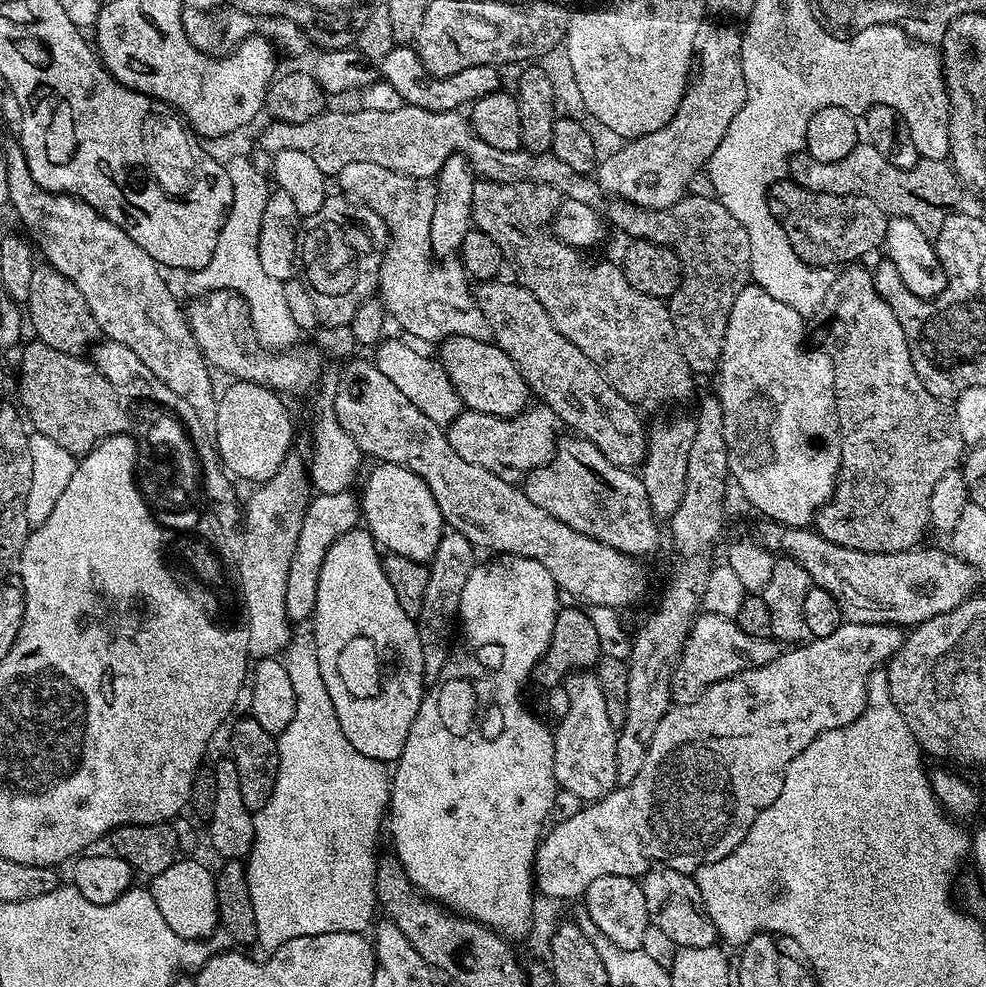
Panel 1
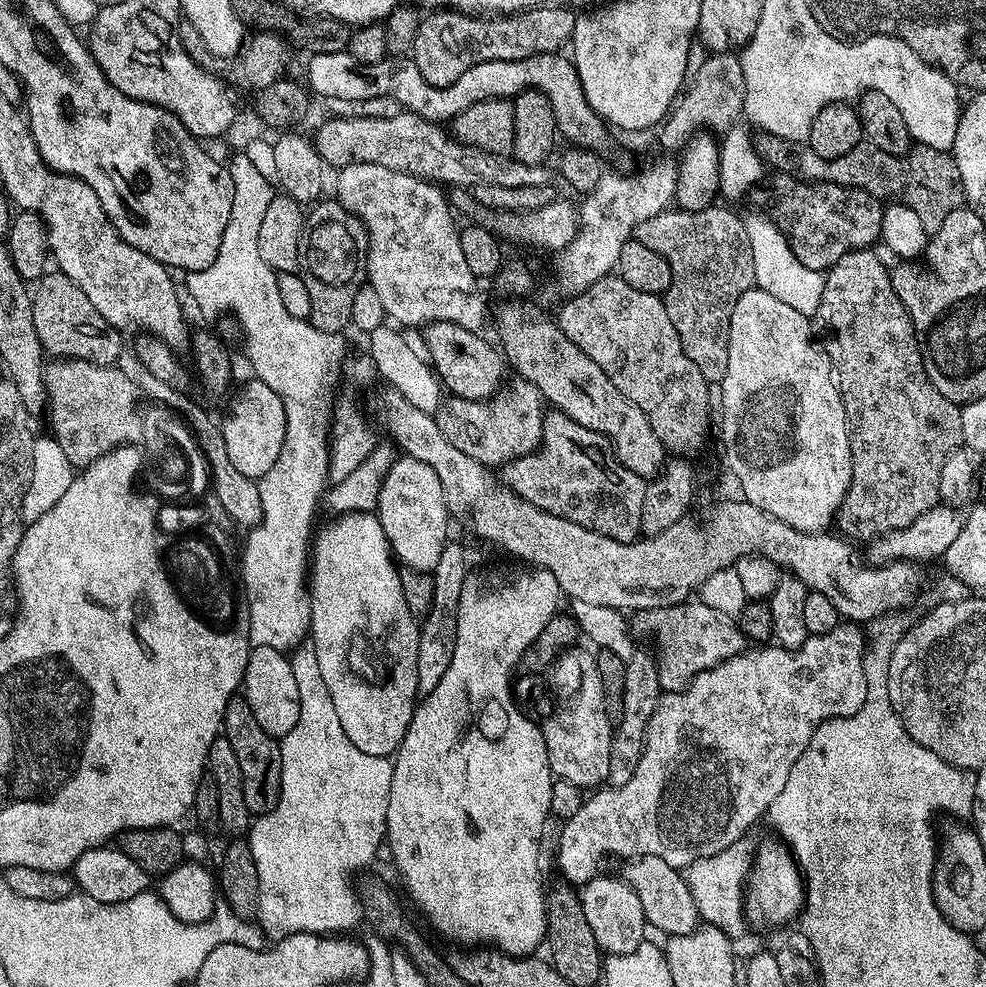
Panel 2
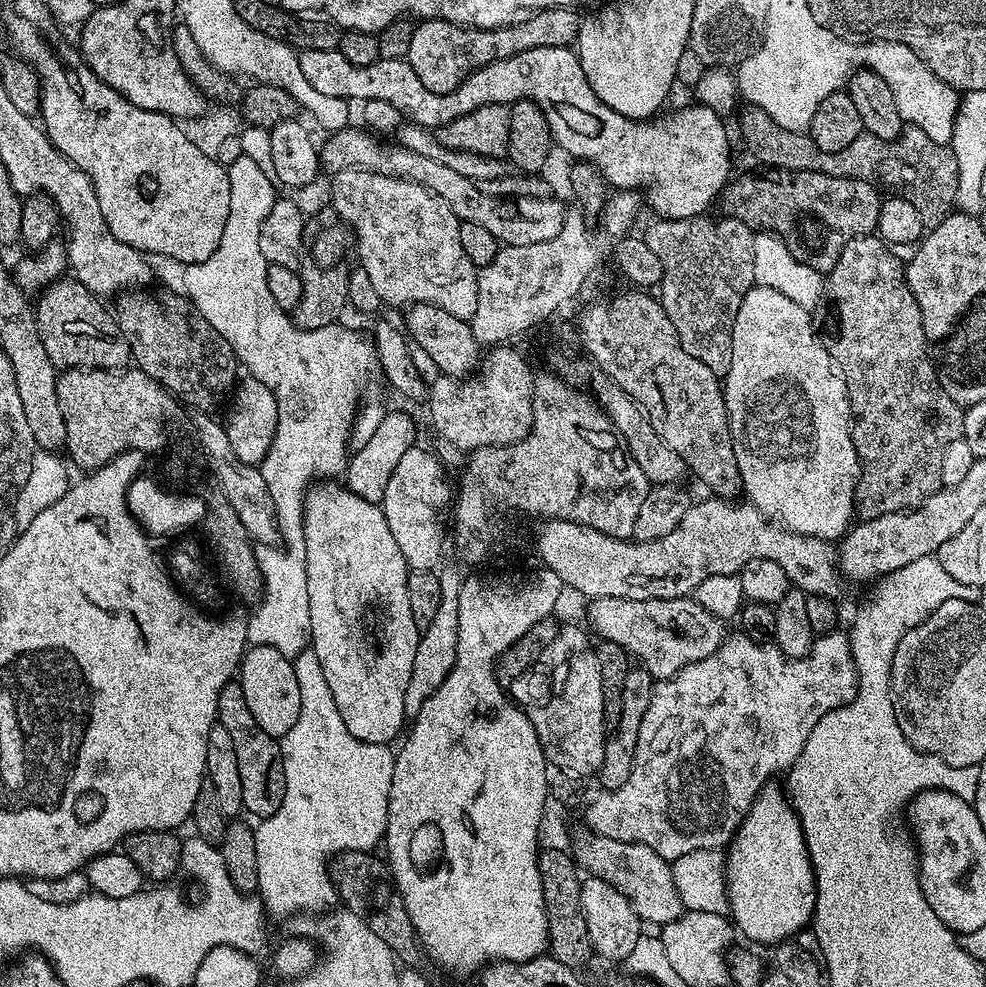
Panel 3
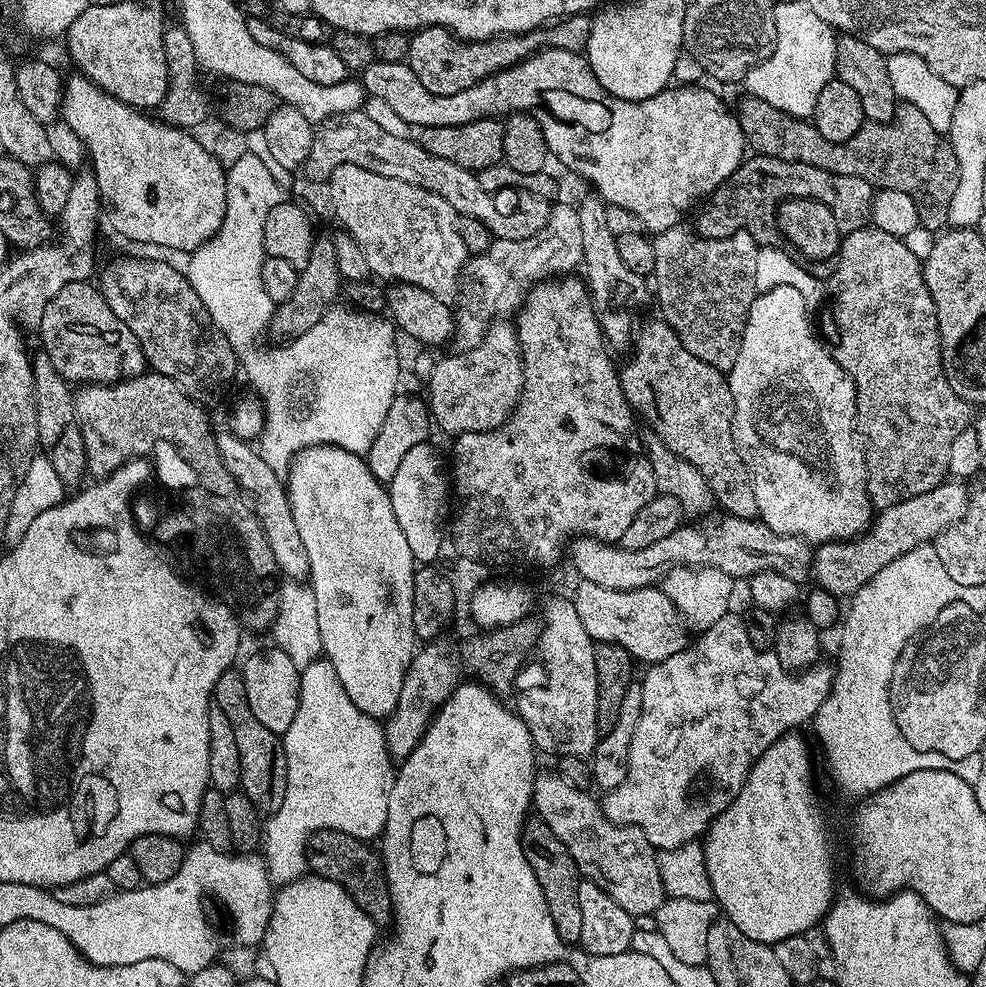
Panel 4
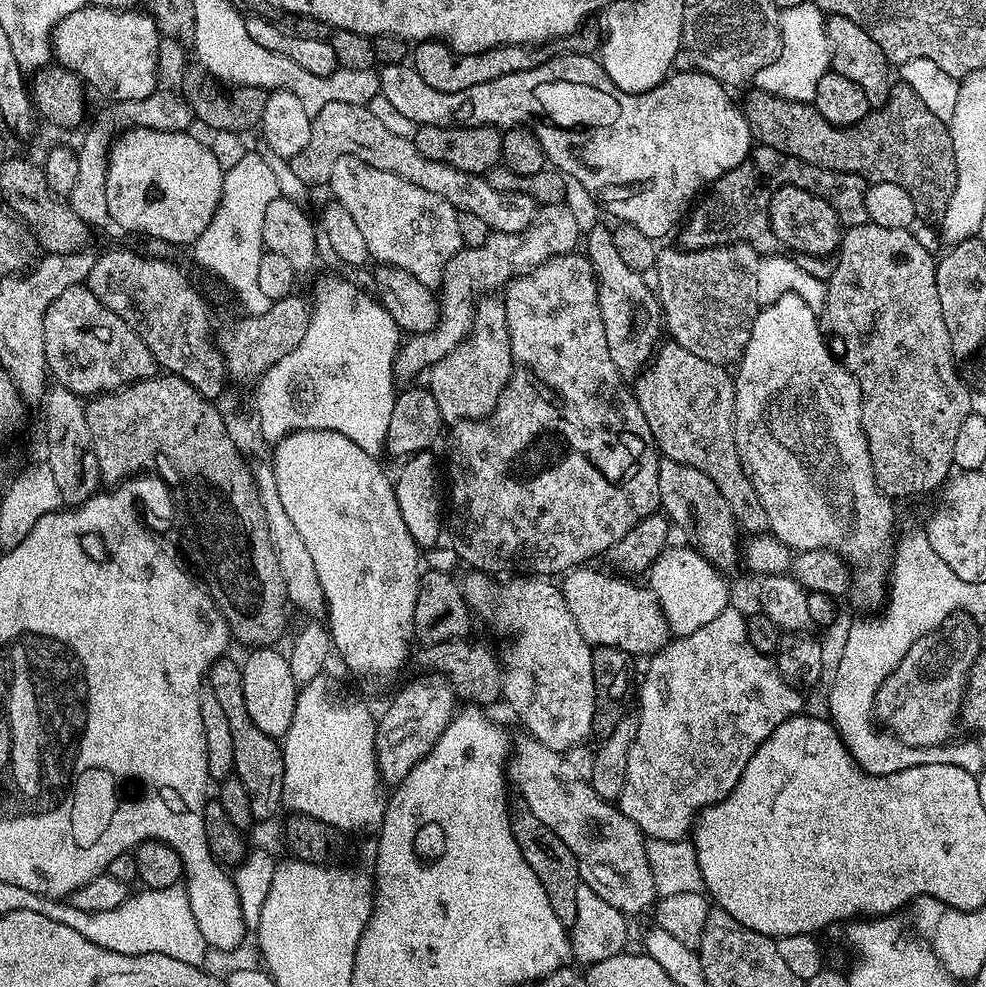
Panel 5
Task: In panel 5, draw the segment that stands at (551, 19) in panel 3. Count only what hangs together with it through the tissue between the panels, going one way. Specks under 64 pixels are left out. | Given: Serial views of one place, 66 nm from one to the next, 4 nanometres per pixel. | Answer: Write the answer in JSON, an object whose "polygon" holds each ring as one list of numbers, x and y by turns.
{"polygon":[[592,22,571,32,569,36,557,36,543,44,507,44,491,48,485,52,455,52,449,44,439,40,422,40,411,49,410,67,422,77,422,82,434,86,434,90,457,92,467,90,470,86,478,86,482,82,494,82,494,78,502,78,506,74,518,74,522,70,534,70,534,66,542,66,550,62,553,56,590,56,599,49,602,32]]}

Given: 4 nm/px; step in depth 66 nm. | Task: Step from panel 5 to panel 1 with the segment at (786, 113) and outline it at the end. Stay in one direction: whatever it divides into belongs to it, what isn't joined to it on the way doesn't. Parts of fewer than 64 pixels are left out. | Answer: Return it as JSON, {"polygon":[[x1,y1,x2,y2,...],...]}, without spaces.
{"polygon":[[867,142,857,144,846,158,838,158,838,162,818,162,818,158,806,150,795,152,788,160,788,176,808,191,870,198,870,202,877,204,889,217,910,218,910,222,930,238,936,237,946,218,953,215,962,191,960,180,948,160,921,158,912,168,899,168,890,166,890,162]]}

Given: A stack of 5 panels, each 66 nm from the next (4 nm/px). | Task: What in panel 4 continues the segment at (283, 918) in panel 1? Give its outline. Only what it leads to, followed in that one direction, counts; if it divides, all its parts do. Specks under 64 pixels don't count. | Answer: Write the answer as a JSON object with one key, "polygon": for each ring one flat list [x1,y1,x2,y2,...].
{"polygon":[[321,658,310,662,300,673,298,714,290,722,290,730,282,734,286,754,286,798,282,806,267,817,262,828,262,855,268,864,273,885,293,884,308,868,306,846,316,832,341,832,365,842,372,842,383,833,390,806,392,781,396,779,394,757,388,752,381,721,360,712,342,690,334,666]]}

